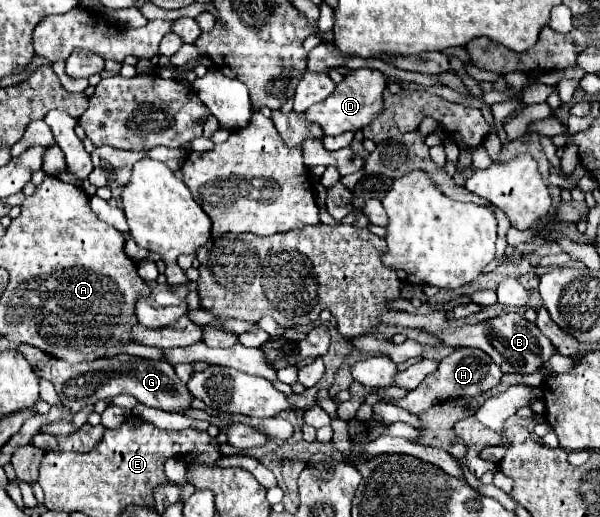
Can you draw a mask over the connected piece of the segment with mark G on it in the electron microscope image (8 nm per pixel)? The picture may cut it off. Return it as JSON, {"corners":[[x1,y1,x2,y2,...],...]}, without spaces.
{"corners":[[119,354,113,358,103,358,95,362,79,362,79,364,69,364,65,360,49,360,45,364,35,364,33,370,53,382,61,402,75,414,81,408,95,404,99,400,107,400,119,394,129,394,135,396,141,404,167,410,167,412,181,412,191,406,191,392,187,386,177,378,175,370,171,364,163,360,147,360,139,356,129,356,129,354]]}

